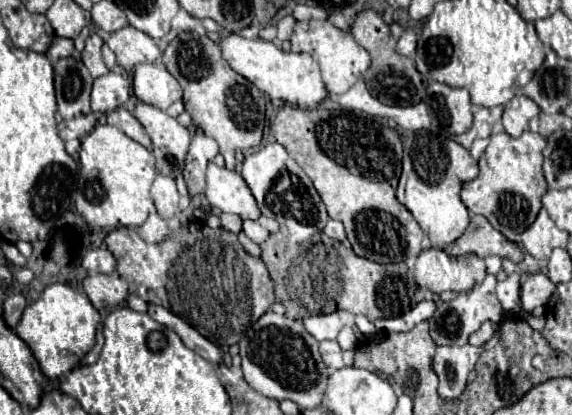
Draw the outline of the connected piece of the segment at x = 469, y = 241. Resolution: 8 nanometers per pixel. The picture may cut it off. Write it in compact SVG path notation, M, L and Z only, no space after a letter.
M474 215L470 219L470 225L468 225L466 233L452 243L450 253L452 255L474 253L474 255L478 255L482 259L488 257L488 255L498 255L502 259L508 257L514 263L520 263L524 259L524 253L518 249L518 245L508 241L482 215Z

